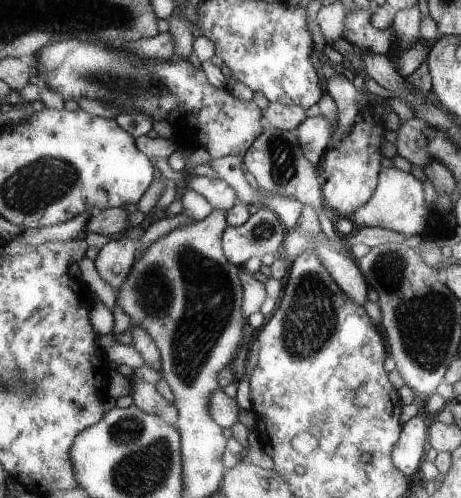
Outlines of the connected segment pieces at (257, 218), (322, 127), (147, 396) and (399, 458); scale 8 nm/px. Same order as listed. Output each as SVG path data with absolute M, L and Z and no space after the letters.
M268 207L260 208L240 226L227 226L221 234L225 257L236 266L266 253L276 254L284 244L284 222Z
M320 114L317 117L306 117L294 130L296 138L302 147L304 156L319 167L324 160L325 152L329 149L330 122Z
M134 376L134 378L132 378L131 390L130 395L132 395L133 404L141 411L163 418L173 427L177 426L179 412L176 404L162 397L152 383L142 382L141 379Z
M415 415L408 420L401 432L401 440L394 445L392 457L398 470L407 477L421 468L428 451L429 429L426 422Z

